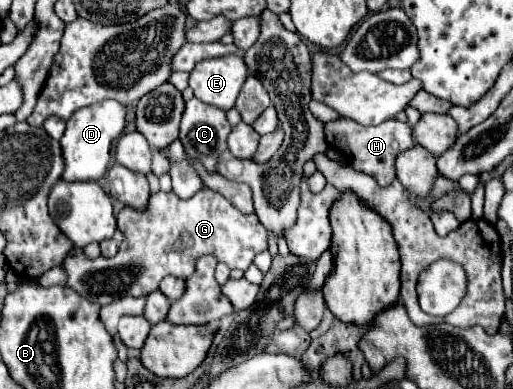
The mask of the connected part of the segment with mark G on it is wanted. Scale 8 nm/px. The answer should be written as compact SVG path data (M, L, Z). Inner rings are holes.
M203 188L199 190L193 198L181 200L175 192L157 192L149 198L147 212L137 212L125 206L117 214L117 224L119 230L125 234L125 240L117 252L115 258L95 258L87 260L83 250L71 250L71 254L65 258L63 266L69 274L67 286L77 290L81 296L103 304L111 304L113 300L125 298L125 296L147 296L159 288L159 282L165 276L175 276L187 280L189 276L195 274L195 264L201 256L213 254L219 262L225 262L231 270L247 270L253 262L253 258L267 250L267 230L263 230L263 224L255 214L241 214L227 198L223 198L219 192Z

